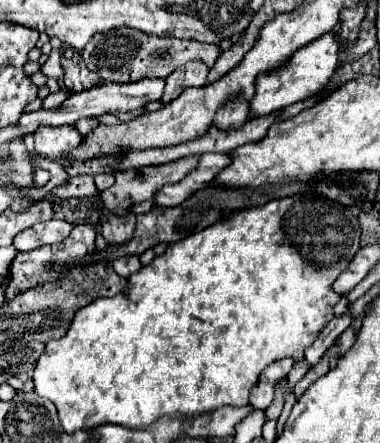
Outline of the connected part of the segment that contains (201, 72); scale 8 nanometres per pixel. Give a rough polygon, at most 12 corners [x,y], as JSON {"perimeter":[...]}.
{"perimeter":[[186,63],[166,77],[160,103],[168,105],[186,87],[206,85],[208,67]]}

